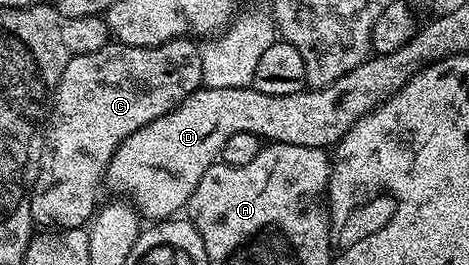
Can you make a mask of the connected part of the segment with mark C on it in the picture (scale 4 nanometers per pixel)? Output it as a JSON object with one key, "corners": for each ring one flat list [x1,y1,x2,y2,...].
{"corners":[[187,37,171,39,168,43,162,43,159,47,130,47,118,41,111,41,108,42,107,46,97,49,93,53,85,53,84,55,73,57,73,61,69,61,69,65,65,65,65,73,61,73,61,81,55,87,55,97,52,99,49,108,43,133,43,156,39,162,39,172,35,178,35,183,31,187,31,218,40,228,62,229,64,227,83,227,94,216,97,210,97,204,100,202,99,183,101,187,107,173,109,161,113,157,113,153,125,141,125,137,137,133,137,129,149,125,149,121,157,121,157,117,169,113,178,103,185,101,187,95,191,95,203,86,199,47,191,43,194,42]]}

